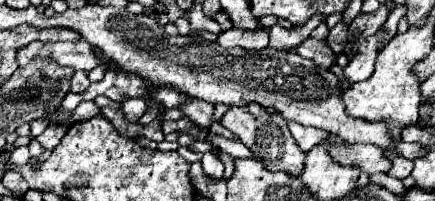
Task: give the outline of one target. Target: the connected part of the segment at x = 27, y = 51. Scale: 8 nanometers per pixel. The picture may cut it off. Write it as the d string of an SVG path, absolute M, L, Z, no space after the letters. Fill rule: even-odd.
M85 39L73 41L73 43L63 43L63 41L59 41L59 43L41 43L41 41L35 41L35 43L27 45L25 49L21 49L17 53L17 61L23 67L33 57L45 55L45 57L55 59L61 65L69 65L69 67L73 67L77 71L81 69L81 71L87 73L87 71L95 69L97 65L103 65L105 63L101 57L97 57L93 53L93 49L95 47L89 45Z

